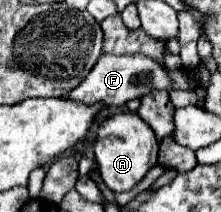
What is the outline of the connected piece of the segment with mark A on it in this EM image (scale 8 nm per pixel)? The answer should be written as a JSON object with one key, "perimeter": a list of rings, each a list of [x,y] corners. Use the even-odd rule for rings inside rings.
{"perimeter":[[[118,112],[106,118],[98,126],[98,138],[92,148],[102,180],[114,192],[132,190],[132,186],[136,186],[144,178],[144,174],[152,166],[156,166],[158,158],[158,140],[154,136],[154,130],[144,124],[144,120],[134,112]]]}

